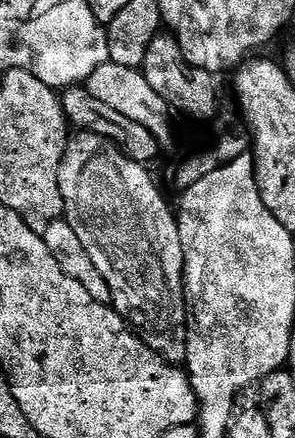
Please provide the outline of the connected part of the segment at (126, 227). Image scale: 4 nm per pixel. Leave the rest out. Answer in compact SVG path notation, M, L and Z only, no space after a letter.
M77 132L60 164L64 217L106 279L112 308L163 361L180 367L188 360L180 223L148 171L102 135Z

